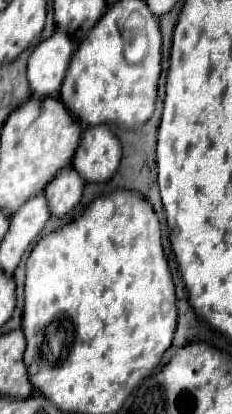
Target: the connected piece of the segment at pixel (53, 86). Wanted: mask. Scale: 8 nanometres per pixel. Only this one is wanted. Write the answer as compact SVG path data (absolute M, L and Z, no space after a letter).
M56 29L52 37L40 41L28 57L28 83L38 97L56 97L68 69L74 43L70 37Z

